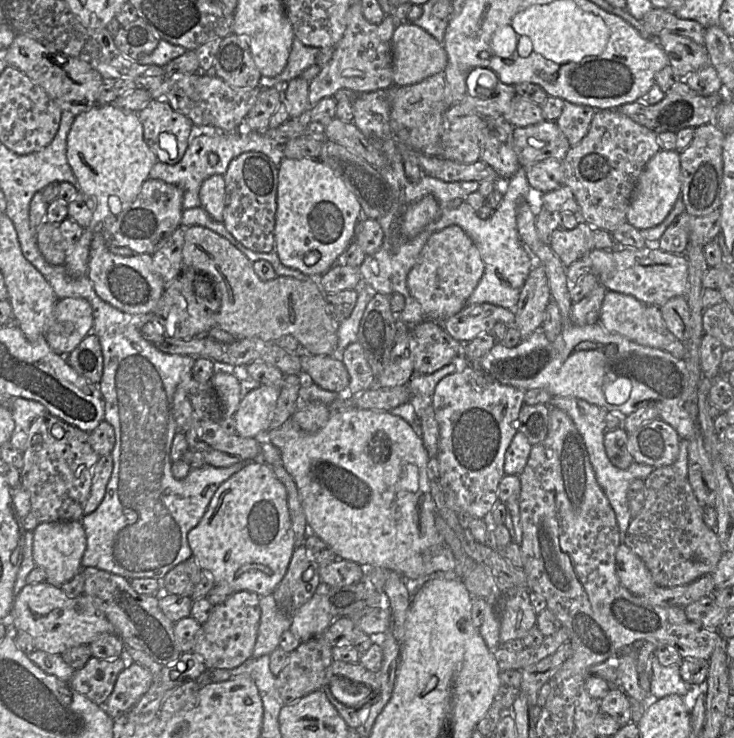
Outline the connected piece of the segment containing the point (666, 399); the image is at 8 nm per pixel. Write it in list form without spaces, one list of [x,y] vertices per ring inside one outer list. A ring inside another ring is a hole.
[[[527,201],[519,204],[516,216],[518,234],[523,246],[528,250],[533,262],[536,261],[535,265],[541,263],[546,269],[552,300],[557,303],[560,310],[562,331],[553,341],[550,341],[542,330],[536,330],[513,348],[507,348],[501,342],[496,343],[484,358],[473,366],[479,367],[502,384],[523,391],[541,388],[552,397],[575,397],[604,407],[607,411],[613,411],[620,416],[627,416],[642,406],[655,406],[658,410],[658,418],[673,427],[680,439],[693,438],[696,434],[696,424],[685,410],[685,402],[691,395],[691,385],[684,360],[675,358],[664,350],[643,346],[619,334],[609,332],[600,322],[583,326],[572,323],[570,309],[573,302],[570,299],[571,285],[567,279],[567,268],[551,247],[541,241],[536,228],[536,214]]]

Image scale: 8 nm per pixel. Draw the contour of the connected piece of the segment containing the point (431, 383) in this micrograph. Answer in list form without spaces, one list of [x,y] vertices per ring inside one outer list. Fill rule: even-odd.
[[[459,357],[455,362],[452,362],[437,372],[430,375],[414,374],[411,380],[406,385],[411,393],[410,403],[415,407],[416,416],[417,410],[421,411],[426,406],[431,405],[431,398],[434,394],[437,384],[446,376],[458,371],[462,364],[470,364],[465,357]]]

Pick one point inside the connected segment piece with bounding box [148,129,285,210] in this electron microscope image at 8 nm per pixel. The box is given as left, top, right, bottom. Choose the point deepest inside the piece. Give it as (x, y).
(208, 153)

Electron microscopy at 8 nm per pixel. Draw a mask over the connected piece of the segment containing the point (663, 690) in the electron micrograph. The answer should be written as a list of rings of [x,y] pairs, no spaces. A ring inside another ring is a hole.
[[[652,653],[652,670],[650,694],[655,699],[660,699],[671,694],[677,694],[686,700],[693,696],[692,687],[683,681],[680,676],[681,662],[670,666],[663,666]]]

